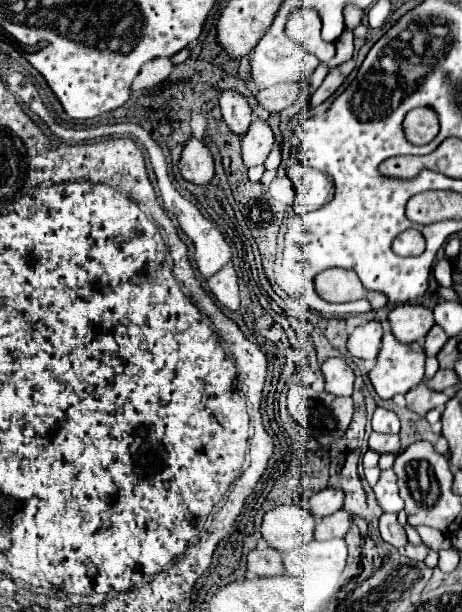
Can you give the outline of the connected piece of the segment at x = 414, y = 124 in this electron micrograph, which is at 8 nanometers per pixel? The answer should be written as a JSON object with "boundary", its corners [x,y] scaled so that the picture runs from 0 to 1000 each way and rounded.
{"boundary":[[[892,178],[874,191],[874,217],[887,234],[931,234],[948,221],[948,191],[935,178]]]}

